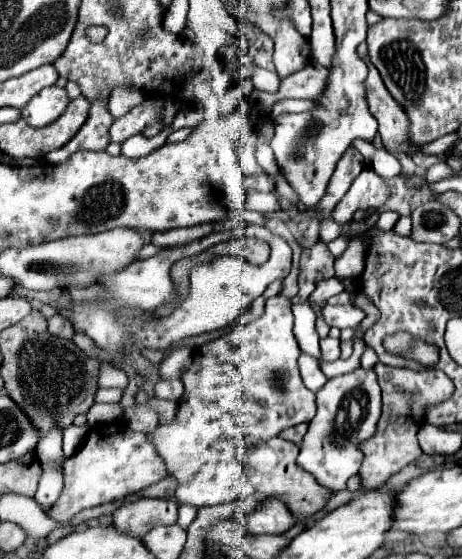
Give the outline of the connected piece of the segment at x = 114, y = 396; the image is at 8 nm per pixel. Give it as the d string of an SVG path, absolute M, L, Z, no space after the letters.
M111 388L111 390L97 390L95 394L95 402L99 404L113 404L113 402L119 402L121 400L121 390L117 388Z

